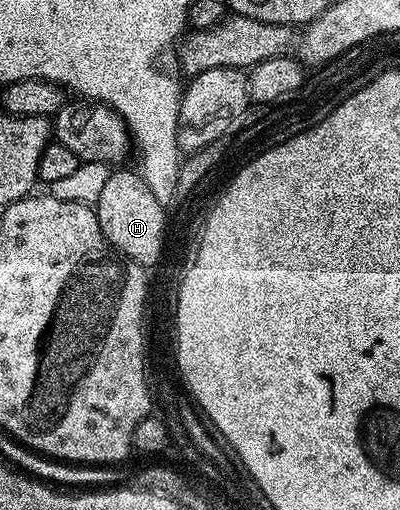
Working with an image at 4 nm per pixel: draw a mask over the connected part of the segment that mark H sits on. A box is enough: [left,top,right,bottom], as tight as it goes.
[94,171,168,266]

